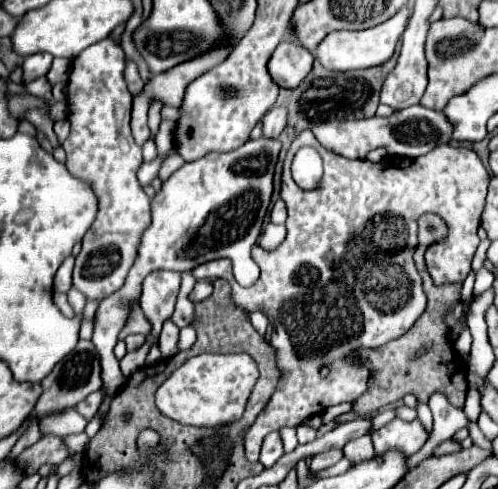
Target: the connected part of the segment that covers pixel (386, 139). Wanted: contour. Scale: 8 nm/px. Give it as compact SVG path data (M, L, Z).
M411 105L407 109L395 111L391 117L369 117L359 121L347 121L347 119L321 121L313 123L311 131L323 147L351 159L363 159L371 149L377 147L385 147L389 155L419 157L423 153L429 153L433 147L441 143L451 143L451 125L447 125L443 113L427 109L423 105Z

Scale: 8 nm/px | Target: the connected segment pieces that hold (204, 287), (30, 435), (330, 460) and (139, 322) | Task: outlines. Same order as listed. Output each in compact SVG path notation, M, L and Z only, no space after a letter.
M197 281L193 291L191 291L191 295L189 295L189 299L193 303L195 301L203 301L205 297L209 297L209 293L211 293L211 281Z
M27 419L27 429L21 433L21 437L17 439L15 447L11 449L11 453L6 459L15 459L23 449L31 447L35 441L41 439L41 429L39 429L39 423L35 419Z
M341 449L332 452L323 452L315 455L310 460L309 469L311 471L322 471L327 467L333 466L344 457Z
M135 307L135 309L131 311L131 315L129 315L129 319L127 319L125 327L121 329L119 339L125 339L125 337L127 337L127 335L131 335L131 333L141 333L141 335L147 335L147 333L149 333L149 327L151 327L151 325L145 321L143 311L141 311L139 307Z

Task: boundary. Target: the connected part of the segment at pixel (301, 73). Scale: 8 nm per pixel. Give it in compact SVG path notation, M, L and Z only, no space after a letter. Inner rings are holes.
M281 41L269 59L269 73L279 87L295 89L311 71L313 55L297 41Z

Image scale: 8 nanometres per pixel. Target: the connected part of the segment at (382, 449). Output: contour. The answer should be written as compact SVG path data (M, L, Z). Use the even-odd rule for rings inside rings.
M393 419L383 429L375 431L371 439L377 455L383 455L387 451L401 451L405 455L415 455L425 445L427 431L423 429L419 419L411 423Z

